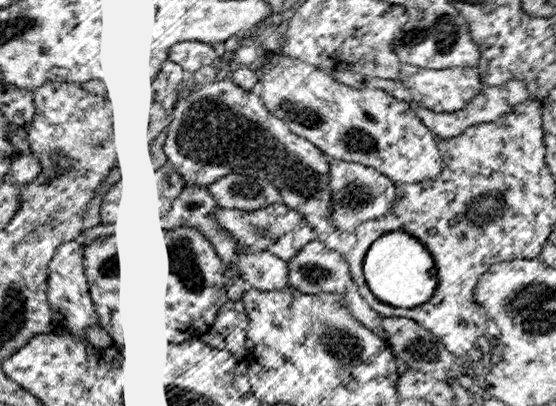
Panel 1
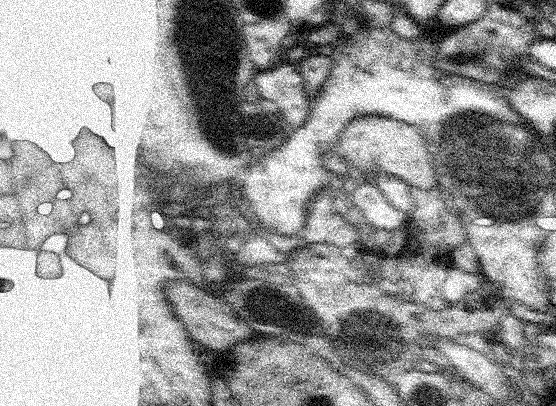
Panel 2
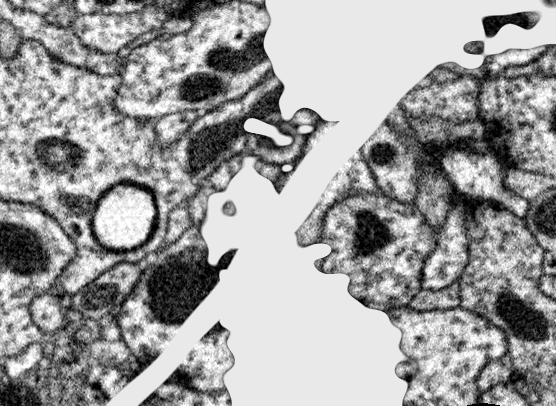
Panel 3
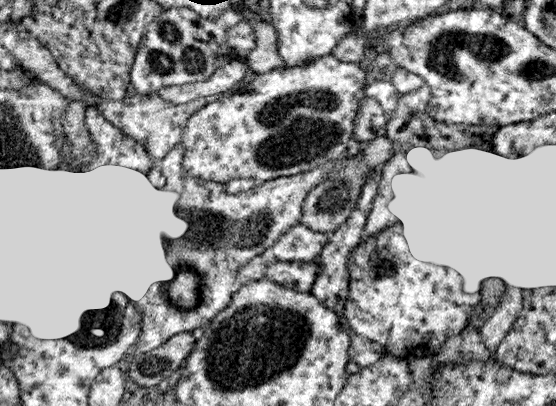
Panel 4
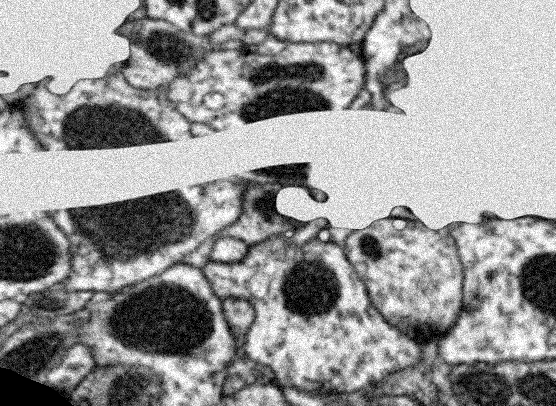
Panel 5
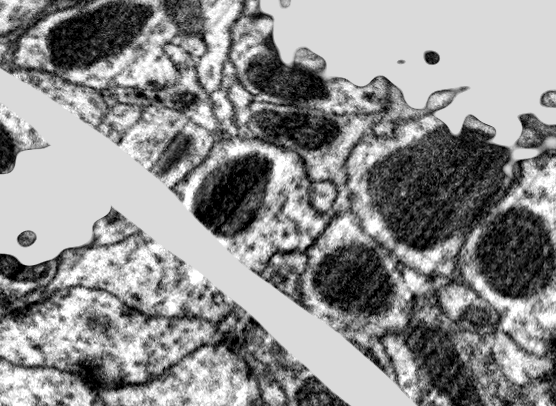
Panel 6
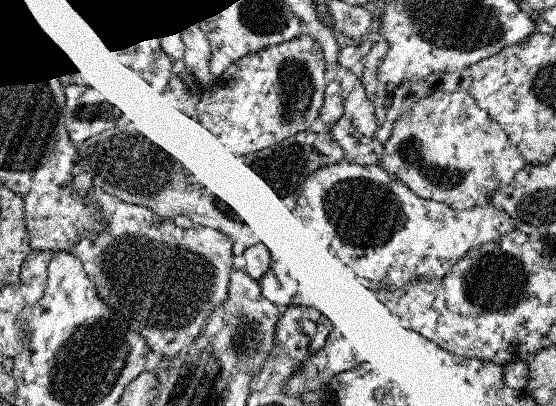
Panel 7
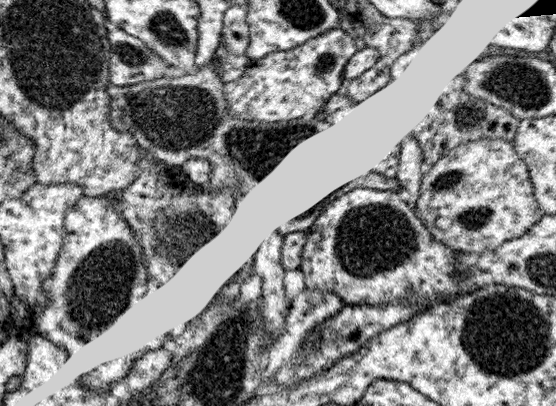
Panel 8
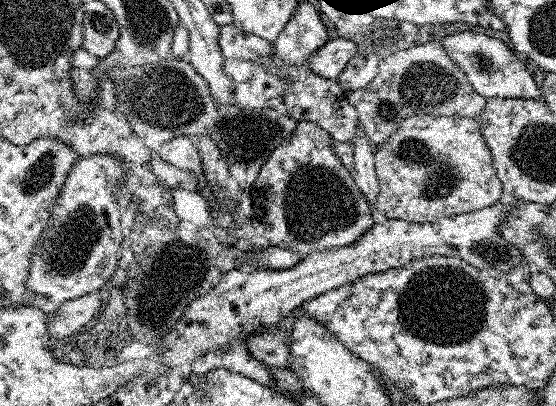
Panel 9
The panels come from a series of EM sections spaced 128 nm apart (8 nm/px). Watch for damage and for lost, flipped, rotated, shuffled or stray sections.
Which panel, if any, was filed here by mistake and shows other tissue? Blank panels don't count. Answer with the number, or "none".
2

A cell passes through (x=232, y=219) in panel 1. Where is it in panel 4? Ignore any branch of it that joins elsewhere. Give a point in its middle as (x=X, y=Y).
(x=297, y=244)

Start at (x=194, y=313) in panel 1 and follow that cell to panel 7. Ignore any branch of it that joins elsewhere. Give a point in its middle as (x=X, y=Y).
(x=354, y=223)

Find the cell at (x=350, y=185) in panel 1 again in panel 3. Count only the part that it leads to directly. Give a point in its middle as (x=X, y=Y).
(x=170, y=128)

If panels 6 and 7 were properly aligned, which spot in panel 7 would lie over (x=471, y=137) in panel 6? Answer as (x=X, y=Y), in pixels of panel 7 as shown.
(x=116, y=243)

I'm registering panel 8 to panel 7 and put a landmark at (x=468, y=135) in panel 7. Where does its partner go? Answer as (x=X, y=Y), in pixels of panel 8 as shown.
(x=496, y=183)

